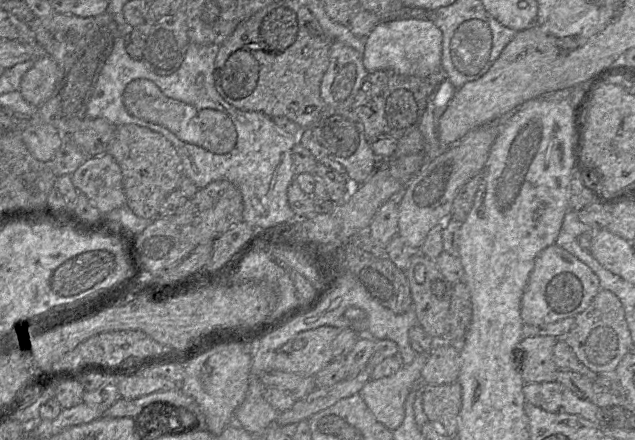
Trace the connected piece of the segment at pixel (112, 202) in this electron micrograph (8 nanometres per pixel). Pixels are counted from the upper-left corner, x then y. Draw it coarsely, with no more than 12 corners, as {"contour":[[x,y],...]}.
{"contour":[[89,157],[71,180],[101,214],[125,205],[120,166]]}

